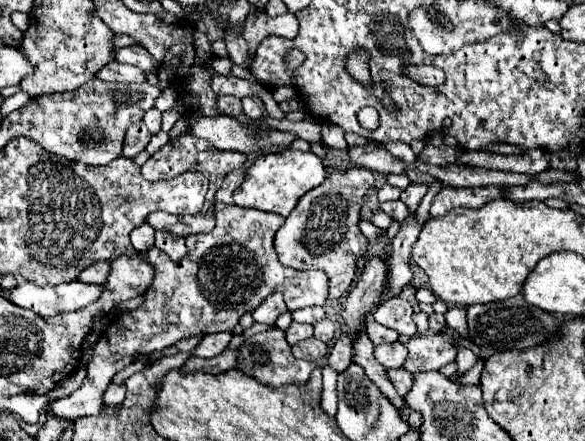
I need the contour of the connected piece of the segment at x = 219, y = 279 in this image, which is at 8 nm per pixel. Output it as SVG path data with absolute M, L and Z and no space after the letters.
M216 203L216 229L210 233L198 233L198 235L188 235L186 237L186 247L188 255L180 261L174 263L168 259L164 251L158 247L152 247L148 251L148 259L156 267L156 277L154 283L142 293L144 303L134 309L126 311L120 317L110 321L106 327L104 336L106 339L99 339L94 346L94 357L92 363L88 365L88 377L84 379L84 385L74 391L68 397L56 399L52 403L52 411L62 417L62 419L78 419L78 417L90 417L98 415L104 407L104 391L112 383L114 375L122 371L128 363L138 359L140 355L150 355L154 351L162 351L164 347L176 345L182 339L188 337L202 337L208 333L220 333L220 331L234 331L238 325L238 319L246 311L254 311L268 295L272 293L282 293L284 301L288 305L288 311L294 313L302 307L310 305L326 305L330 293L328 293L328 277L324 271L300 271L292 267L284 267L274 251L274 235L282 227L286 217L274 215L274 213L264 213L258 209L244 209L244 207L222 207L222 203Z

